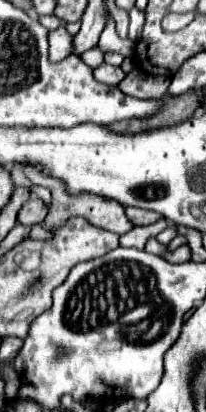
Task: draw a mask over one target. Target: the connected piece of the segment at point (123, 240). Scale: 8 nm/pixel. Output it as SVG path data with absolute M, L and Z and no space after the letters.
M162 219L162 221L154 223L154 225L148 225L148 227L134 227L132 231L128 231L128 233L124 233L124 235L120 237L120 247L144 249L146 241L148 241L150 237L156 237L156 235L158 235L162 229L166 229L166 227L168 227L166 219Z

